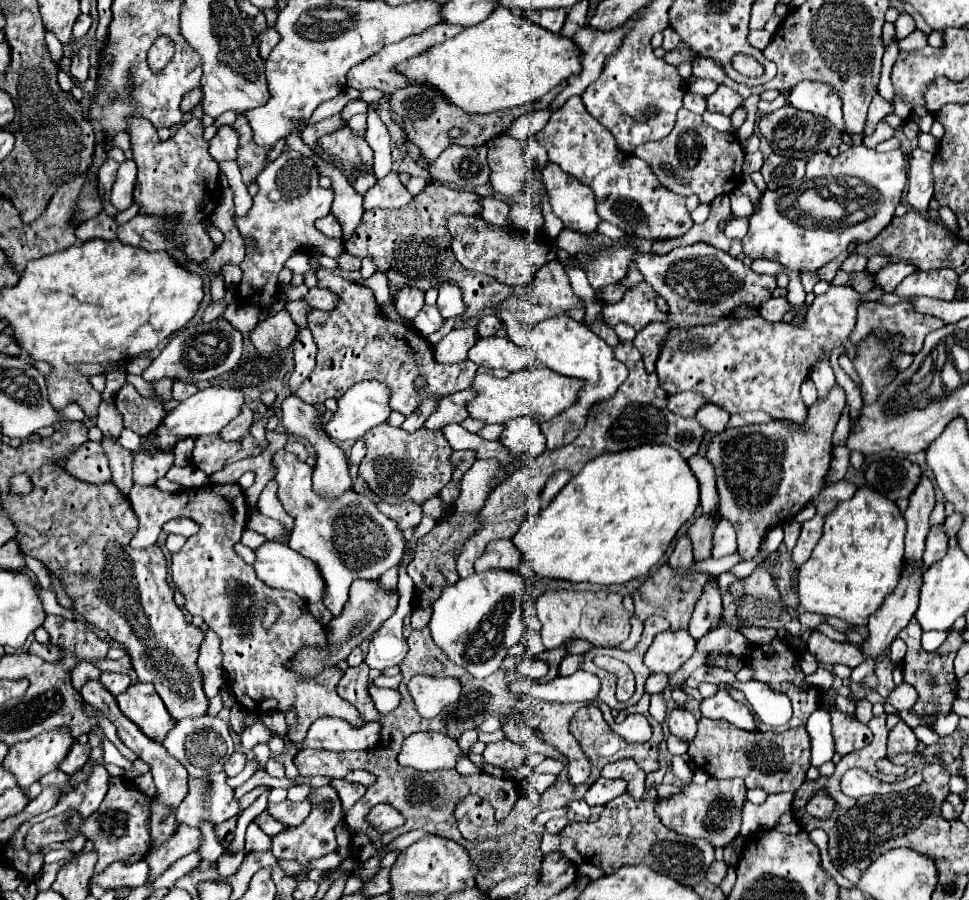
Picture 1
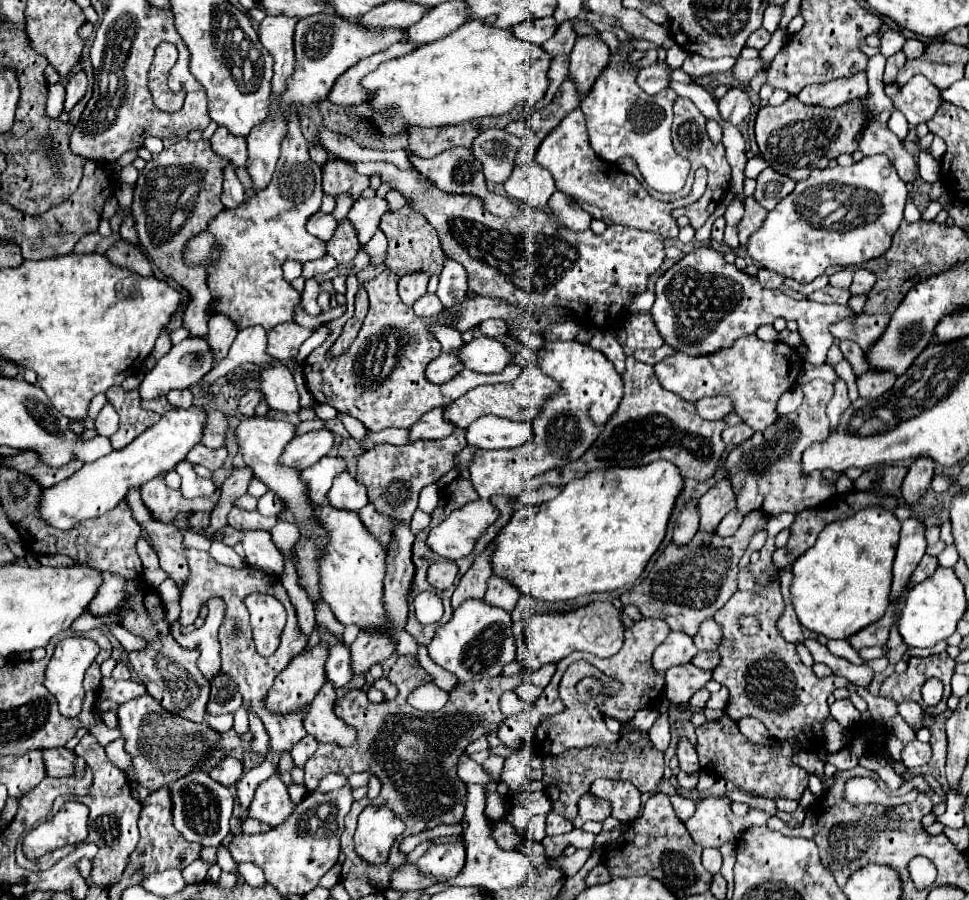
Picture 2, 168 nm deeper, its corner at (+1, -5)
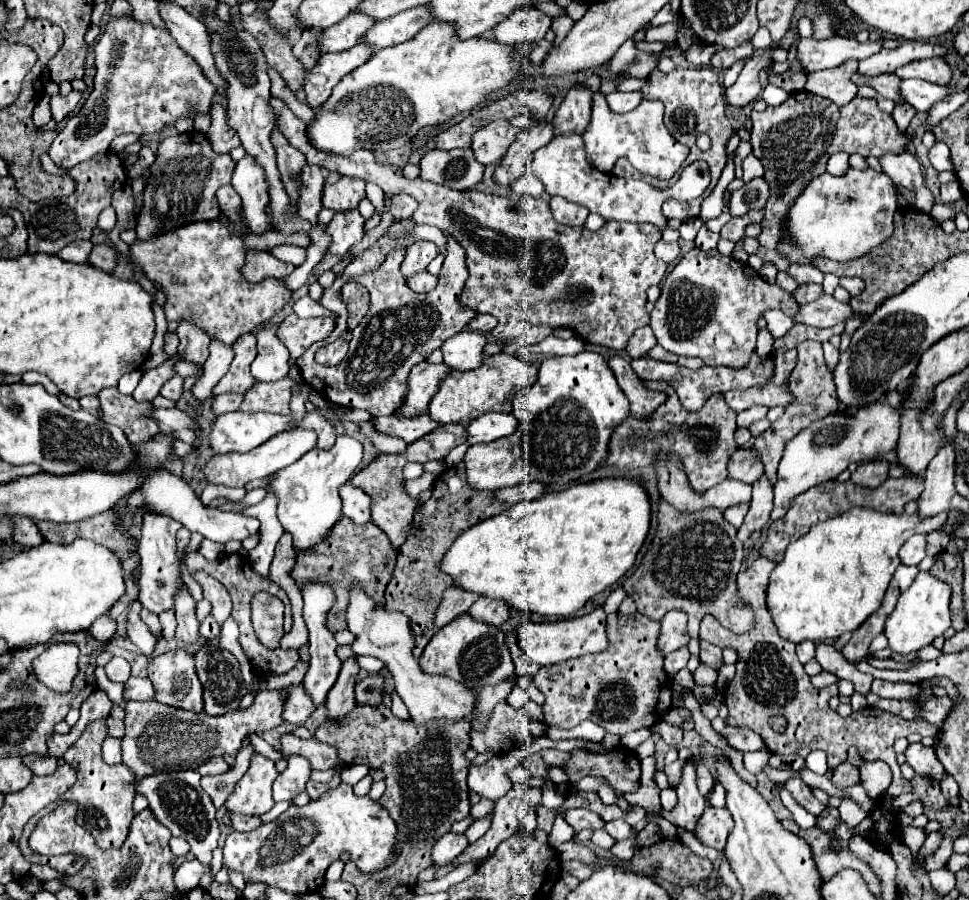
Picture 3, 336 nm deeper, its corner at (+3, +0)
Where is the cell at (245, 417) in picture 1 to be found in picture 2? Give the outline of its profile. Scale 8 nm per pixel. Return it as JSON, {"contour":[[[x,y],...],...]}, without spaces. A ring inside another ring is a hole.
{"contour":[[[207,411],[207,423],[205,423],[205,429],[203,429],[201,443],[205,447],[211,447],[211,449],[223,447],[225,433],[227,433],[225,415],[219,413],[219,411]]]}

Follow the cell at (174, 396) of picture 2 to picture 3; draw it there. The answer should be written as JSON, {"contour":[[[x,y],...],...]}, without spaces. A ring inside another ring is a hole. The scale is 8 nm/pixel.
{"contour":[[[173,376],[163,388],[161,388],[161,396],[171,398],[171,400],[179,400],[183,394],[183,378],[181,376]]]}

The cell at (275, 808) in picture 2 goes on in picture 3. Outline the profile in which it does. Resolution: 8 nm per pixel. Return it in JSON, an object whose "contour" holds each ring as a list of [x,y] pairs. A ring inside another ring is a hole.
{"contour":[[[255,752],[251,758],[249,772],[245,772],[245,776],[237,782],[225,806],[231,812],[249,816],[261,816],[269,812],[275,806],[275,800],[271,796],[271,784],[275,782],[275,778],[275,762]]]}

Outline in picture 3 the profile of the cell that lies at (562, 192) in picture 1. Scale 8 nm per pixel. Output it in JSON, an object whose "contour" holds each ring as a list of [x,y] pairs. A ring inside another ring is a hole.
{"contour":[[[553,196],[549,202],[553,216],[557,222],[565,224],[565,226],[583,226],[585,218],[589,214],[589,210],[585,206],[579,206],[575,202],[567,202],[561,196]]]}

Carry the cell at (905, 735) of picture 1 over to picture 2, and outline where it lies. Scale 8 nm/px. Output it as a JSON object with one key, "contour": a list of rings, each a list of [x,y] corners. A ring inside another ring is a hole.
{"contour":[[[915,739],[913,743],[903,747],[903,763],[909,769],[929,763],[929,759],[931,759],[931,745],[929,743],[921,743]]]}

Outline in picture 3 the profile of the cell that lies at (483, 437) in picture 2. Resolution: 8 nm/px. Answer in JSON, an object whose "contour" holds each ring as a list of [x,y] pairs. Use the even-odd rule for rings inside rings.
{"contour":[[[493,412],[493,414],[483,414],[481,418],[473,420],[467,426],[469,444],[481,444],[481,442],[493,442],[499,438],[505,438],[509,434],[513,434],[517,430],[517,418],[513,414],[501,414],[501,412]]]}

